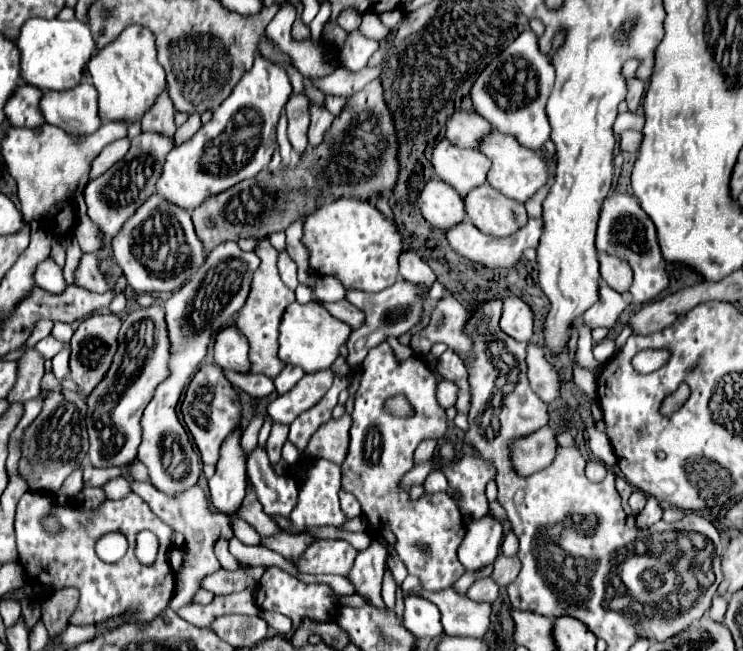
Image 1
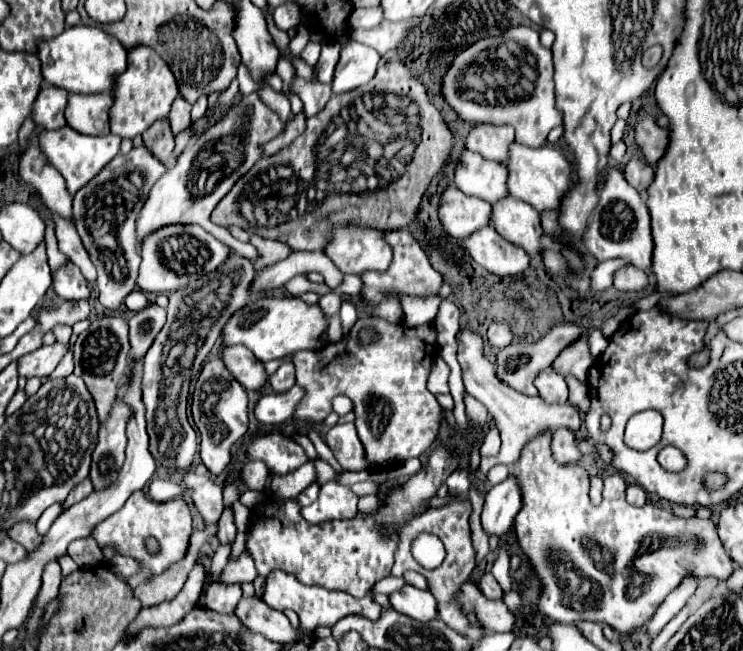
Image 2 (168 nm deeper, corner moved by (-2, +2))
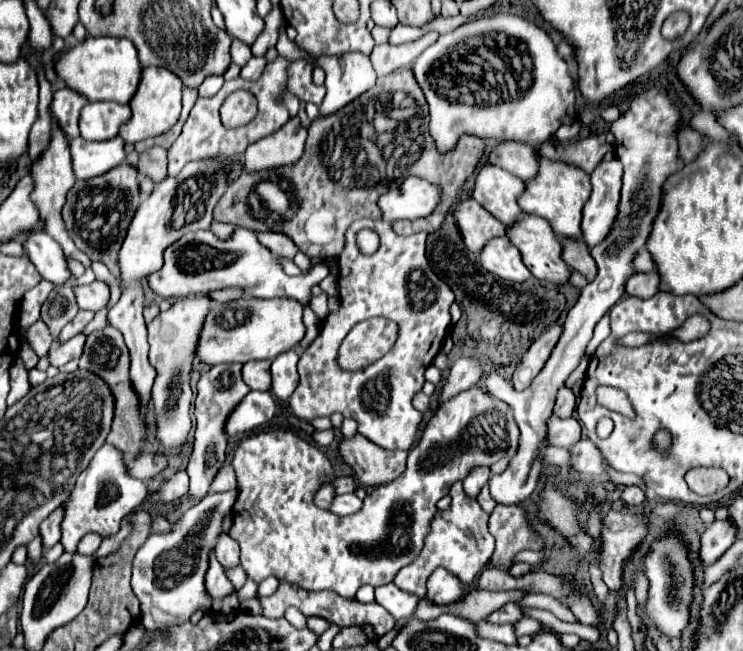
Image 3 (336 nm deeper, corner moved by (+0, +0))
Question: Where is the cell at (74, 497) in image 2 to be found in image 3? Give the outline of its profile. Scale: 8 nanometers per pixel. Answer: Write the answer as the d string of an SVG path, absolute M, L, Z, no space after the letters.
M64 506L56 508L42 524L40 524L40 534L42 534L42 544L44 548L52 548L60 540L60 524L64 518Z

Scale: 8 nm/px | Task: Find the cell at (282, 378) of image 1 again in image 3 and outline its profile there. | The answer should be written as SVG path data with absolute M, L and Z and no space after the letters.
M288 350L286 354L274 358L272 362L272 394L284 402L298 384L296 362L298 362L298 350Z

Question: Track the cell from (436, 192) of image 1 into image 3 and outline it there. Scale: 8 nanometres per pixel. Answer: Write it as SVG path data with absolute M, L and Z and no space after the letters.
M472 198L460 202L454 210L454 220L460 228L464 244L470 252L482 250L482 246L496 236L504 236L506 226L498 222L484 206L474 202Z

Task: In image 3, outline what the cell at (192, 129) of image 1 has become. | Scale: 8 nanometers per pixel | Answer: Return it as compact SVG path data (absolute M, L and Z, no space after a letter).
M210 76L206 78L206 82L202 82L202 86L198 88L198 96L202 98L208 98L208 96L214 96L224 84L224 78L222 76Z

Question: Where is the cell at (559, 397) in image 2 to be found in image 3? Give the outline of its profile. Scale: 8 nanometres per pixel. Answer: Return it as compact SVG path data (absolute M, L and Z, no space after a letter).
M562 386L556 394L556 404L554 404L554 414L560 418L568 418L572 416L576 406L576 396L568 386Z

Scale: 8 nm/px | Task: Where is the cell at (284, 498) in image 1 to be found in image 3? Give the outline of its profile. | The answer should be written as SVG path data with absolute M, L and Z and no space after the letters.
M326 484L326 486L322 486L322 488L314 494L314 504L316 504L318 508L330 508L332 496L334 496L334 488Z

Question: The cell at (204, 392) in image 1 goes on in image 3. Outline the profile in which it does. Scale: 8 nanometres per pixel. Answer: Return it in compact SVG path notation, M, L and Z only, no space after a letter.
M216 364L212 366L208 372L204 372L198 380L198 396L196 396L196 442L194 442L194 450L188 462L188 476L190 476L190 496L194 498L204 498L208 494L210 482L214 480L214 476L218 474L218 470L224 464L224 456L226 456L226 420L232 414L234 406L238 406L242 402L242 398L250 392L250 388L242 382L240 376L240 368L242 364Z

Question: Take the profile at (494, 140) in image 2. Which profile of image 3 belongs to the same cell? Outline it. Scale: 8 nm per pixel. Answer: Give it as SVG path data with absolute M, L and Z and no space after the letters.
M516 140L498 142L488 154L488 162L494 166L500 166L502 170L522 180L532 178L538 168L536 158L534 158L534 148Z

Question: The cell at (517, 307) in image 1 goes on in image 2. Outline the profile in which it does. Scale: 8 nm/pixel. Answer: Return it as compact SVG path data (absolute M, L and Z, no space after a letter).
M492 324L486 332L486 344L492 350L500 350L500 348L506 348L512 342L512 336L514 334L506 324Z

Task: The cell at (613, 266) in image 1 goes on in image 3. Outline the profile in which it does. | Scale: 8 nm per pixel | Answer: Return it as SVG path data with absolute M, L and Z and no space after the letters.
M656 270L646 274L632 274L626 280L626 294L638 296L638 298L650 298L658 292L658 284L660 284L660 278Z

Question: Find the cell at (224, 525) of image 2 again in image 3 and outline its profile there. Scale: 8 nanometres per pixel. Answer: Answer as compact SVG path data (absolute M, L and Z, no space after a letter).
M220 534L218 542L214 546L214 554L216 554L218 562L224 568L230 568L230 566L240 564L240 558L238 558L238 542L234 542L228 534Z

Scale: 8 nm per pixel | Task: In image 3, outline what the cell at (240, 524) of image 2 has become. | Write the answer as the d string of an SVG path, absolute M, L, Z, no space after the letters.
M142 454L134 460L128 460L128 472L138 480L148 480L161 473L168 465L168 459L163 455Z

